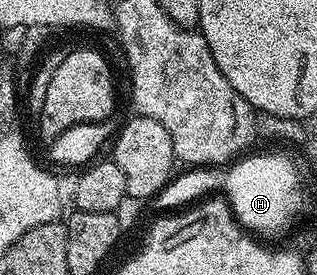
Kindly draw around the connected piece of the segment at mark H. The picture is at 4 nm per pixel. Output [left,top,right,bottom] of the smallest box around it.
[153,153,301,239]

